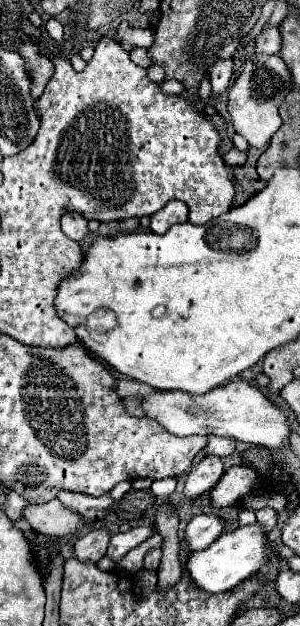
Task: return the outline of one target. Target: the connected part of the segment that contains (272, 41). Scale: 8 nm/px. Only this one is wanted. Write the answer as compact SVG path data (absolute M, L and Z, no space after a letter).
M278 26L262 30L256 38L256 52L258 54L278 54L280 52L280 34Z

